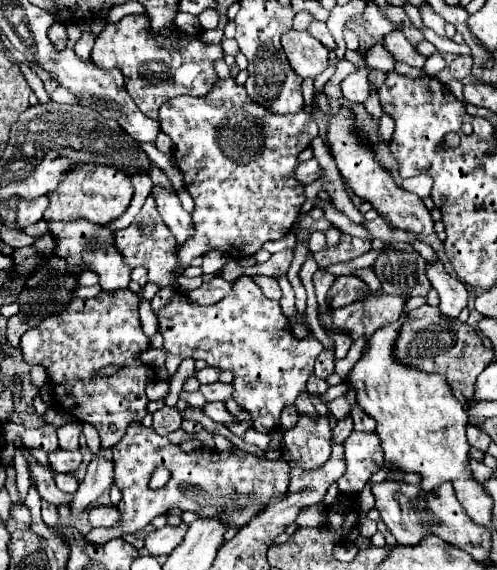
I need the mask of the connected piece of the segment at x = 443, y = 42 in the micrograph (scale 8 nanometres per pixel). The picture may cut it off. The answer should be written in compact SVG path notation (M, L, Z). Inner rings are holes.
M422 28L424 40L428 40L430 44L436 46L438 52L450 52L450 54L470 54L470 48L466 44L456 44L452 38L448 36L438 36L436 32L432 32L430 28Z

